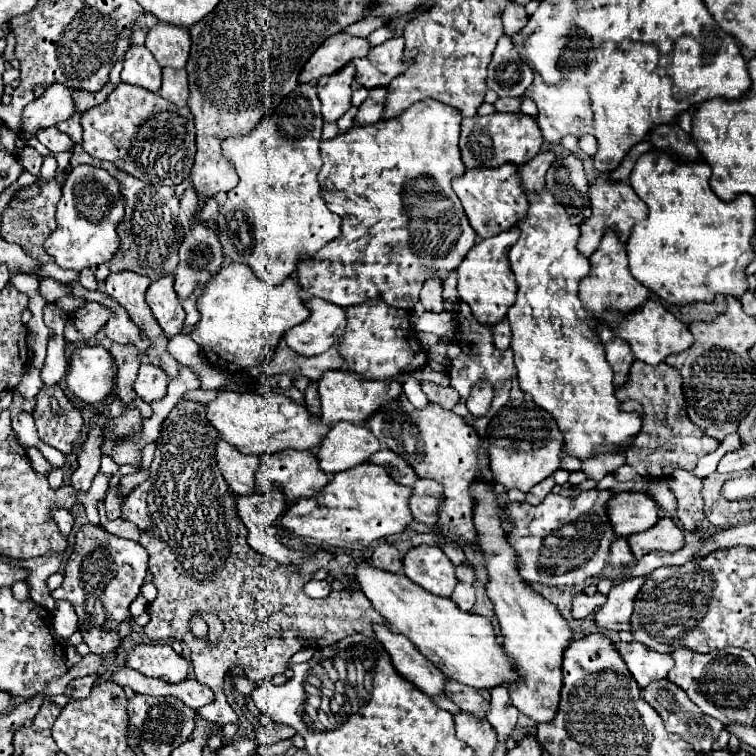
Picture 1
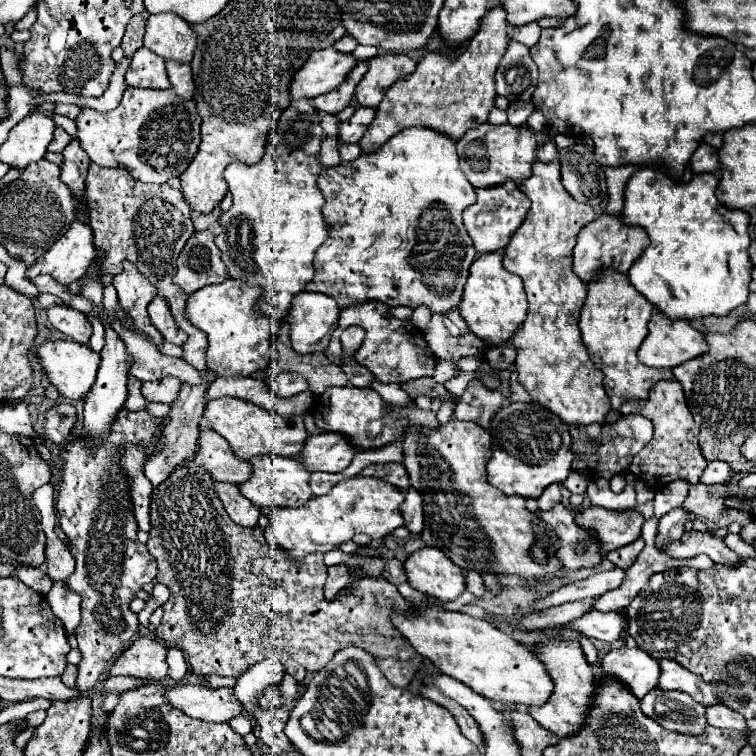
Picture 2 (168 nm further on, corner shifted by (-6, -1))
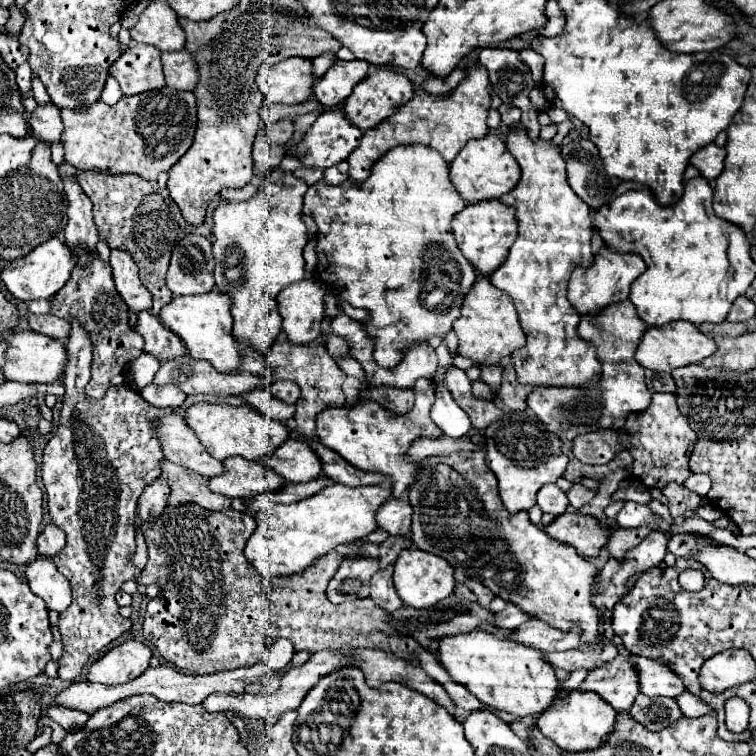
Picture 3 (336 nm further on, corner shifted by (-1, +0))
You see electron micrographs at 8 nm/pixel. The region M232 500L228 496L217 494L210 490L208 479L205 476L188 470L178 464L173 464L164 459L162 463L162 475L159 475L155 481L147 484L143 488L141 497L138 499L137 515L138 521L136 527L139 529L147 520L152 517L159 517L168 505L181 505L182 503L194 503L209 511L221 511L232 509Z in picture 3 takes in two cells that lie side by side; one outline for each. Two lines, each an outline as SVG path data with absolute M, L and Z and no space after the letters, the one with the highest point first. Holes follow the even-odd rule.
M164 459L162 475L167 478L170 484L168 505L177 506L182 503L194 503L206 510L221 512L232 509L232 500L228 496L210 490L208 479L193 472L193 470L188 470L188 468Z
M159 475L155 481L143 488L141 497L138 499L136 527L139 529L152 517L159 517L168 506L170 484L164 475Z

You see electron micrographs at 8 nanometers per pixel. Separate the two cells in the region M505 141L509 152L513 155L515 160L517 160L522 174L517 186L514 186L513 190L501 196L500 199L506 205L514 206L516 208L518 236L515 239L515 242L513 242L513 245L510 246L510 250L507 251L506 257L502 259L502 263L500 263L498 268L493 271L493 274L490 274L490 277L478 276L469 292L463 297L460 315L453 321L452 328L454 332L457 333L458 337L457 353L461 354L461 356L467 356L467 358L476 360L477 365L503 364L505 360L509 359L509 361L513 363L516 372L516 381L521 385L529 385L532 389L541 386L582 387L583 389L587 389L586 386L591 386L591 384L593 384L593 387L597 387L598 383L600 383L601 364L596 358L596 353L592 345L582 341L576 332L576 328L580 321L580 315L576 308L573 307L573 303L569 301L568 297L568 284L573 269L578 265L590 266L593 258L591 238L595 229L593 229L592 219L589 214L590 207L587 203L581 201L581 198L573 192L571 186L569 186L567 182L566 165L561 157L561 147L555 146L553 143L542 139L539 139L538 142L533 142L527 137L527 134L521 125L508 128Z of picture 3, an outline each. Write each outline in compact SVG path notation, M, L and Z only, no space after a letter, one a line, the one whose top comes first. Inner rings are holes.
M521 125L508 128L505 138L507 148L521 168L521 178L517 186L501 196L502 202L516 208L518 236L507 251L498 268L490 274L491 282L504 293L513 297L519 322L526 336L526 344L518 347L510 355L516 372L516 381L521 385L536 387L597 387L600 383L601 364L596 358L592 345L579 338L576 328L580 315L569 301L568 284L573 269L578 265L590 266L593 258L591 238L594 234L590 207L582 202L567 182L566 165L561 157L561 147L546 140L533 142L527 137Z
M478 276L463 297L460 315L453 321L458 337L458 354L477 361L477 365L503 364L510 355L526 344L513 297L495 287L491 278Z

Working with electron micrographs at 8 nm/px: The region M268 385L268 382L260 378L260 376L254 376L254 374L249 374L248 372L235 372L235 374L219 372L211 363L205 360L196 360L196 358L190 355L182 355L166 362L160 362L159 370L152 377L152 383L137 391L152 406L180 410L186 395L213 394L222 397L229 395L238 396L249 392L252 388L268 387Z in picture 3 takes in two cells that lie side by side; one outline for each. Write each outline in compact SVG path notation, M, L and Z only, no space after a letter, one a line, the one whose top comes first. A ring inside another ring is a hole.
M190 355L177 356L166 362L160 362L159 370L152 377L152 383L178 386L186 395L213 394L222 397L229 395L238 396L249 392L252 388L268 387L269 385L260 376L254 376L254 374L249 374L248 372L235 372L235 374L219 372L211 363L205 360L196 360Z
M149 383L137 391L140 392L141 397L143 397L145 401L159 408L180 410L181 404L183 404L186 399L186 394L184 394L178 386L172 385Z

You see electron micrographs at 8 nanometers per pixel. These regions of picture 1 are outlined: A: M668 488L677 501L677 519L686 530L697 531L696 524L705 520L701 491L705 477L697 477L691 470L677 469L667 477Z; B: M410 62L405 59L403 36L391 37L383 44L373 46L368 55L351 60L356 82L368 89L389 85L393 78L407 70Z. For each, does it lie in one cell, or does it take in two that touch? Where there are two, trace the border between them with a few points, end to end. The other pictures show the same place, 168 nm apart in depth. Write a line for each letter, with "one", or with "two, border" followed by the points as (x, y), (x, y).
A: one
B: one

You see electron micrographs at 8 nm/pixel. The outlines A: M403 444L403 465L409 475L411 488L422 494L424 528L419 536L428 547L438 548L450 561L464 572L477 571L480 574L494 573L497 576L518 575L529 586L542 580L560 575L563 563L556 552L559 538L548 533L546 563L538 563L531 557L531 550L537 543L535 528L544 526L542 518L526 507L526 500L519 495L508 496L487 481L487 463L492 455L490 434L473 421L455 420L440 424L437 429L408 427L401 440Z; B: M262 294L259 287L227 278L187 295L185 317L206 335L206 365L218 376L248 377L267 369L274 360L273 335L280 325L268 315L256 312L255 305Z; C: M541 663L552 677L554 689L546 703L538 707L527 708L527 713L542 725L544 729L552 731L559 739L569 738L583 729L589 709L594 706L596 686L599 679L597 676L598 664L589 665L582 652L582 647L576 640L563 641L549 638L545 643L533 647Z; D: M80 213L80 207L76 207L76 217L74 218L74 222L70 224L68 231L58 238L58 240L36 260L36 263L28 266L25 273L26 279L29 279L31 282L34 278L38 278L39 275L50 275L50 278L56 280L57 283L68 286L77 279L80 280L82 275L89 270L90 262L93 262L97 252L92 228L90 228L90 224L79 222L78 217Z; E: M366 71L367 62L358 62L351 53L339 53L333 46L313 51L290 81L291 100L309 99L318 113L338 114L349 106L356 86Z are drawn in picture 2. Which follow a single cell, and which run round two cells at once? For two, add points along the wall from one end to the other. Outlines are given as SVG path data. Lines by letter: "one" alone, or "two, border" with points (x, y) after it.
A: one
B: one
C: one
D: one
E: two, border (358, 62), (337, 86), (310, 101)

